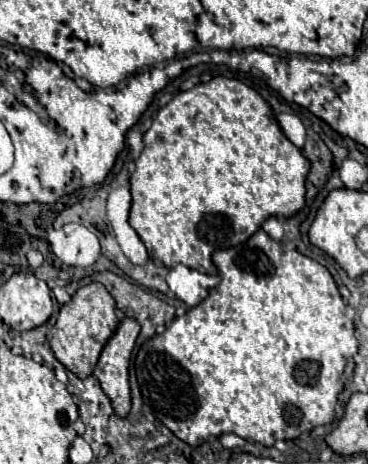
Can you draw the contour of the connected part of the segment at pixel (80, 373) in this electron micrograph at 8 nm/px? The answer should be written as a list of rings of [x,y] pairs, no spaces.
[[[92,282],[88,286],[78,288],[70,302],[60,308],[58,320],[50,332],[50,348],[58,362],[62,362],[70,372],[74,372],[78,378],[88,378],[98,362],[102,348],[114,336],[118,326],[120,318],[114,298],[102,284]]]

